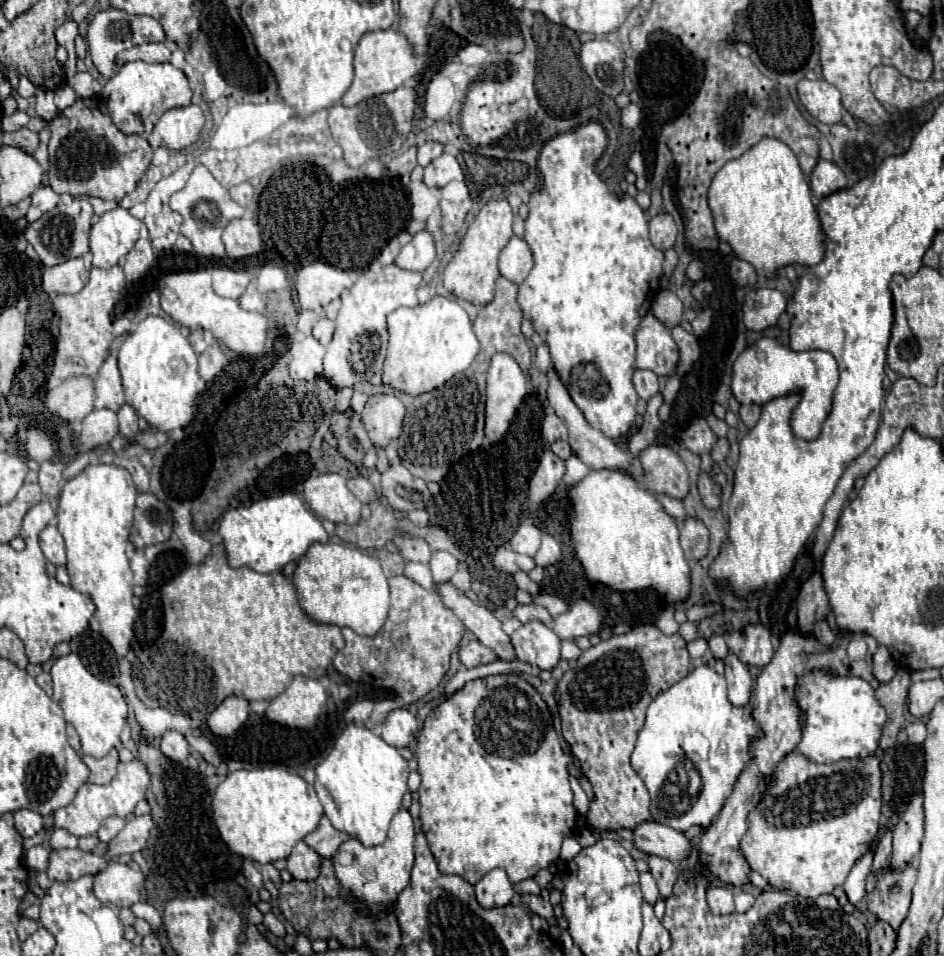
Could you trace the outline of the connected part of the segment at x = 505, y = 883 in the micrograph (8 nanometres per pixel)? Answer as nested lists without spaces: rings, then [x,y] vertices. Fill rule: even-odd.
[[[503,869],[489,871],[477,885],[475,895],[481,907],[493,909],[493,907],[505,907],[513,897],[513,885],[507,879],[507,873]]]

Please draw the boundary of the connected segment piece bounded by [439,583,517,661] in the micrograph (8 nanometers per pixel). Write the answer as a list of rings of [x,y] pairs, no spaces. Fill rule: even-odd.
[[[441,583],[439,593],[441,593],[445,605],[449,605],[457,613],[457,617],[463,621],[463,625],[469,631],[473,631],[473,635],[485,647],[493,649],[501,661],[515,661],[517,659],[509,635],[503,631],[501,621],[489,609],[467,599],[451,583]]]

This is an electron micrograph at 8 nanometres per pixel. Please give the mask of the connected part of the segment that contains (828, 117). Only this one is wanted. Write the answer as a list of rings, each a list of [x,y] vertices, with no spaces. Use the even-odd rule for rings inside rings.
[[[801,79],[797,83],[797,91],[801,103],[805,105],[811,117],[815,117],[821,123],[841,121],[841,93],[825,79]]]

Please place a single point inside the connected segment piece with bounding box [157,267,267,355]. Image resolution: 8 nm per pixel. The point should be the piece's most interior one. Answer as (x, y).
(187, 297)

